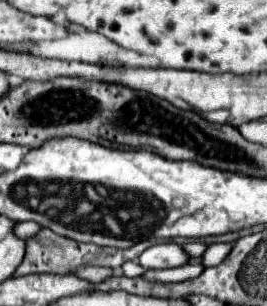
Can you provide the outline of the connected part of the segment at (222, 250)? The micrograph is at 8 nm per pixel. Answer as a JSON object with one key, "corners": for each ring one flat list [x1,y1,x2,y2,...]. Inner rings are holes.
{"corners":[[213,244,213,246,209,246,209,248,205,250,205,254,201,256,201,264,203,264,205,268,217,266,217,264,229,254,229,250,231,250,231,244]]}

